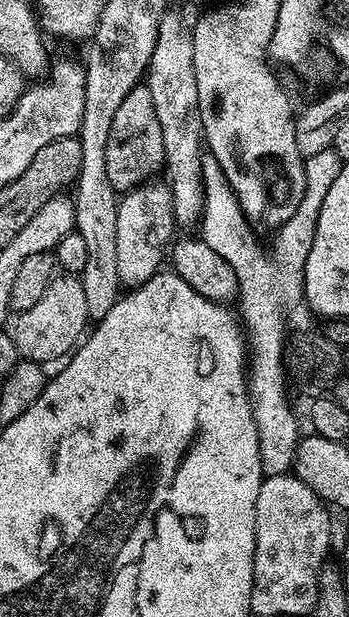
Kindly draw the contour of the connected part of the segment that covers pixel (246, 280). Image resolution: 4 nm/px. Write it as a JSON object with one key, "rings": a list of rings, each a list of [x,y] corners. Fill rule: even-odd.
{"rings":[[[218,174],[216,181],[209,184],[206,192],[206,205],[200,220],[201,227],[203,226],[200,238],[208,245],[208,249],[220,253],[220,257],[224,257],[224,261],[228,261],[228,265],[236,273],[237,302],[242,303],[240,322],[244,328],[248,348],[248,390],[252,417],[256,421],[260,441],[262,474],[284,475],[293,468],[300,438],[298,423],[294,420],[294,413],[286,397],[286,373],[282,369],[286,303],[303,302],[302,270],[308,261],[308,249],[312,249],[312,237],[316,233],[318,213],[314,209],[303,210],[300,215],[302,223],[294,221],[289,224],[290,236],[286,239],[286,247],[275,249],[274,264],[270,264],[269,257],[260,248],[254,247],[255,232],[247,223],[246,216],[238,210],[237,199],[231,195],[225,177]]]}

